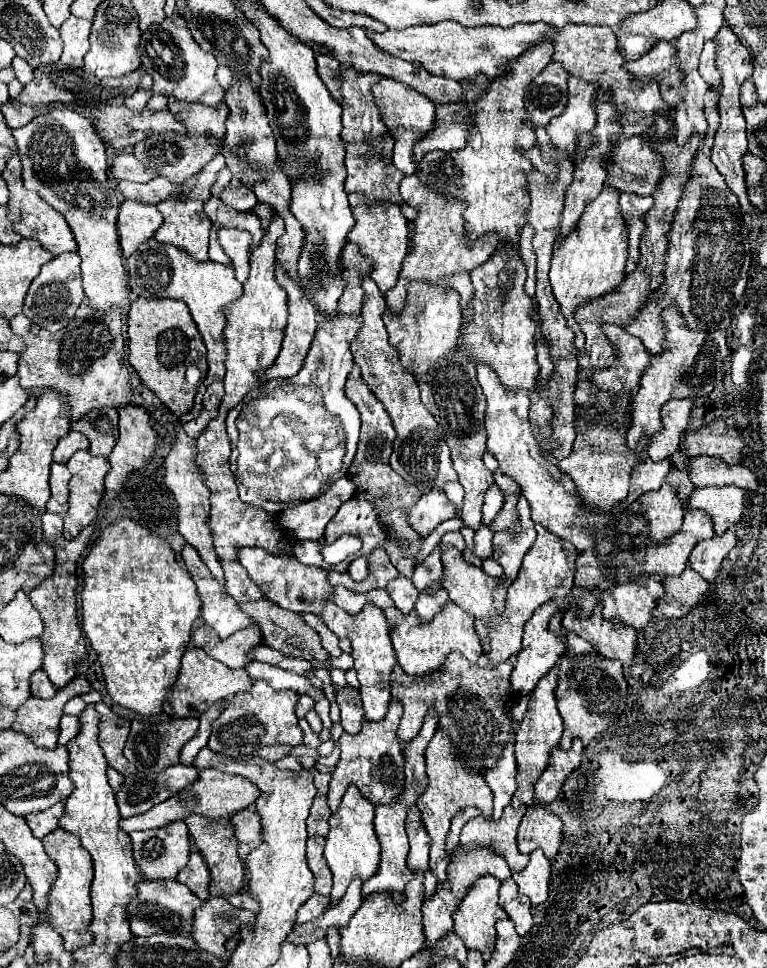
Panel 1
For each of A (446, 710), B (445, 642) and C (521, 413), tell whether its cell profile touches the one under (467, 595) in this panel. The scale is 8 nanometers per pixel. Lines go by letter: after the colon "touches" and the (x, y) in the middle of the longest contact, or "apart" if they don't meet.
A: touches (496, 665)
B: touches (472, 616)
C: touches (564, 540)

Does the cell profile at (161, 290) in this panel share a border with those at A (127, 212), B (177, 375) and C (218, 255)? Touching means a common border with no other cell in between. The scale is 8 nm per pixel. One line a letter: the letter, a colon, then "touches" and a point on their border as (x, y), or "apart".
A: touches (138, 246)
B: touches (189, 313)
C: touches (220, 263)

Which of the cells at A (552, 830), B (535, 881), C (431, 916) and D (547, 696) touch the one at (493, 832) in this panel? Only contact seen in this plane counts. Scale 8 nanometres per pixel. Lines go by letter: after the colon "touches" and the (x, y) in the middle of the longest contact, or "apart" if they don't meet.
A: touches (517, 832)
B: touches (524, 867)
C: touches (490, 850)
D: touches (518, 806)

